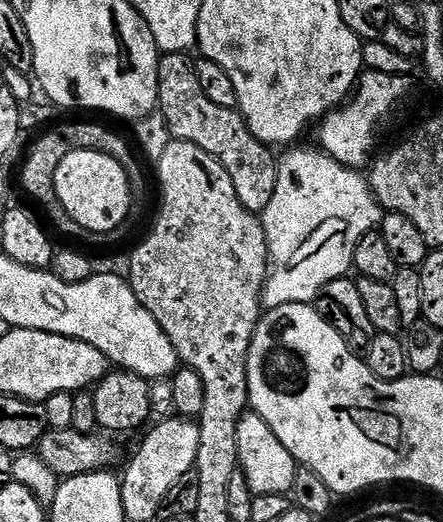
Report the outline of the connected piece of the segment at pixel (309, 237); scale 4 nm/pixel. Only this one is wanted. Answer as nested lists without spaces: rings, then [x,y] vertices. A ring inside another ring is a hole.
[[[322,149],[316,151],[291,151],[283,159],[283,164],[277,167],[275,176],[275,188],[273,197],[270,198],[269,207],[261,214],[261,222],[265,240],[263,240],[263,275],[259,275],[259,287],[255,287],[258,295],[262,296],[267,290],[279,293],[280,302],[282,303],[309,303],[314,304],[315,299],[319,299],[325,285],[334,279],[342,279],[348,274],[347,270],[352,270],[355,262],[355,253],[359,249],[365,235],[374,232],[385,219],[385,211],[379,200],[375,199],[371,193],[366,178],[362,174],[356,173],[350,167],[343,167],[332,155],[328,155]]]

